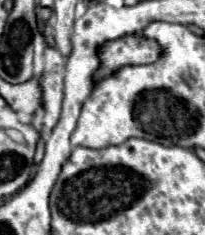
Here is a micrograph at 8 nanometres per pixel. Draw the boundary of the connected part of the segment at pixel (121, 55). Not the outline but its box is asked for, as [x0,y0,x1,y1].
[93,32,163,84]

